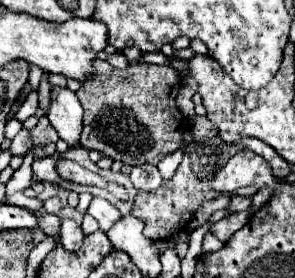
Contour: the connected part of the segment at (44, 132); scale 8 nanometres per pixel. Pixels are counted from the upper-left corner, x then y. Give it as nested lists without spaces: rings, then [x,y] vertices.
[[[45,116],[39,118],[39,124],[31,130],[31,138],[33,138],[33,146],[53,142],[53,138],[55,138],[55,130],[51,128],[51,124],[49,124],[49,120],[47,120]]]

